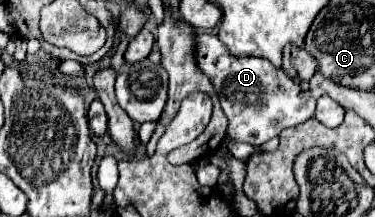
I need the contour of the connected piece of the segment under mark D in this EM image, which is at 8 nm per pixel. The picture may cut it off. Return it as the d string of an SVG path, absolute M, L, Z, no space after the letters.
M195 33L193 43L195 43L197 69L201 69L211 79L211 85L213 85L215 93L219 95L221 109L229 119L227 135L233 141L251 143L251 145L259 147L265 141L279 135L283 129L295 127L295 125L299 125L299 123L303 123L303 121L307 121L307 119L311 119L315 115L315 99L309 95L309 91L303 91L299 85L295 85L293 79L289 79L283 73L283 69L275 69L269 61L265 61L261 57L235 57L235 55L231 55L227 51L227 47L215 35Z

